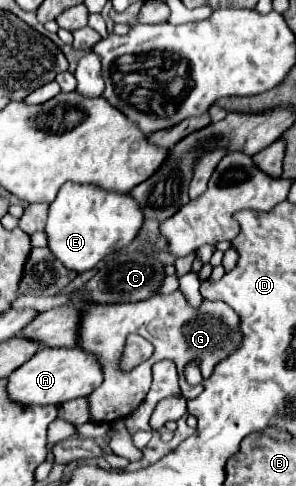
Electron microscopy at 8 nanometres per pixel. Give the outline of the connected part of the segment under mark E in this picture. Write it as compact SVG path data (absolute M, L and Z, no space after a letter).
M68 182L58 192L58 198L50 204L46 234L48 246L66 268L86 272L94 268L104 256L128 246L140 232L144 214L138 202L130 194L118 194L102 190L96 184L74 184Z

